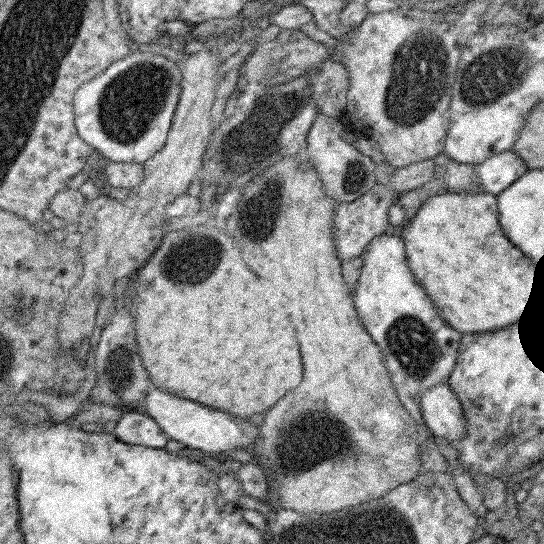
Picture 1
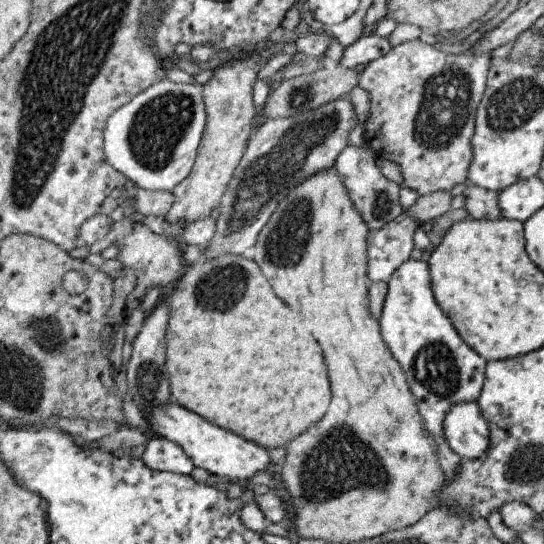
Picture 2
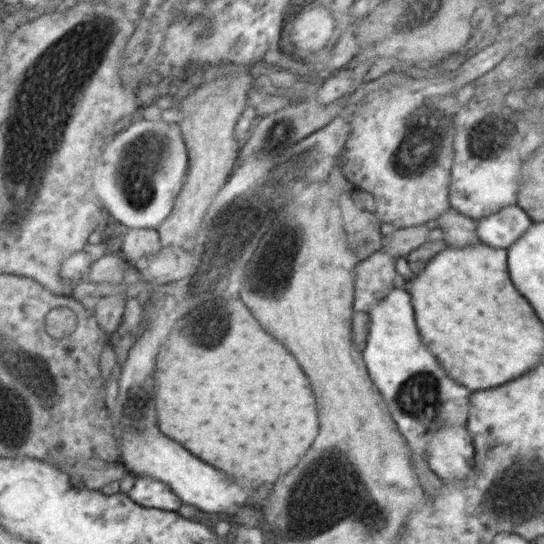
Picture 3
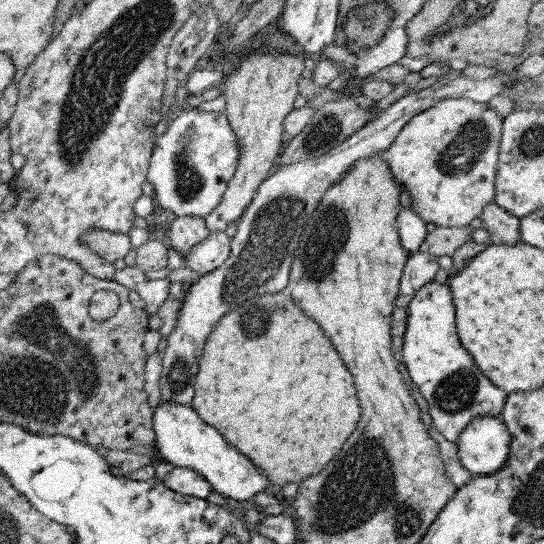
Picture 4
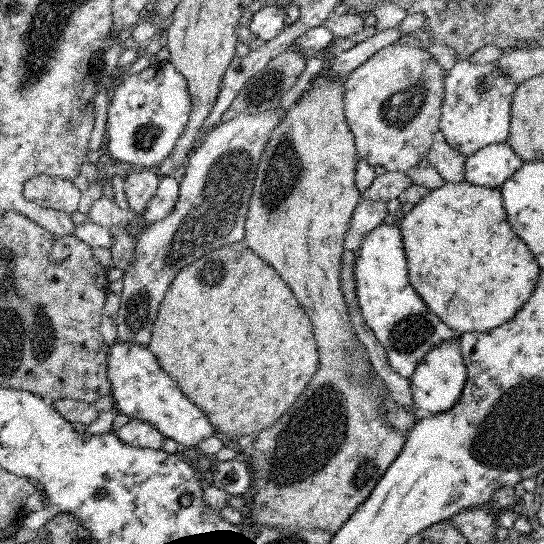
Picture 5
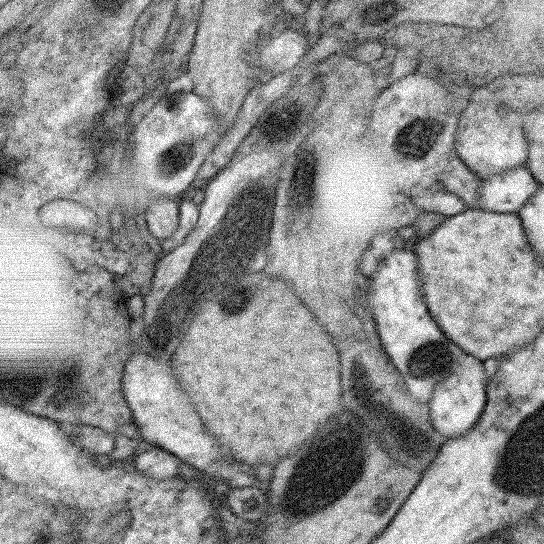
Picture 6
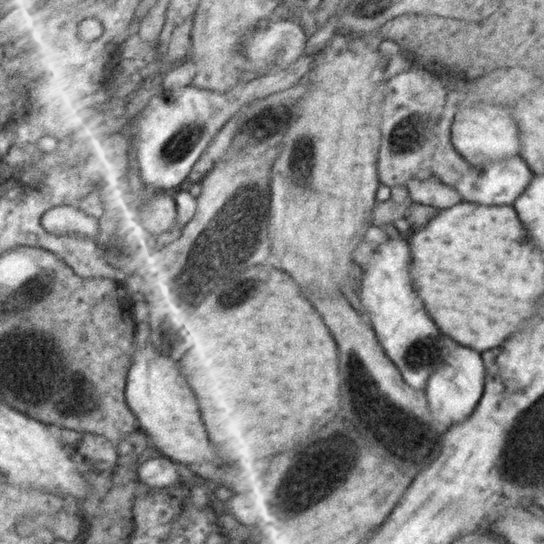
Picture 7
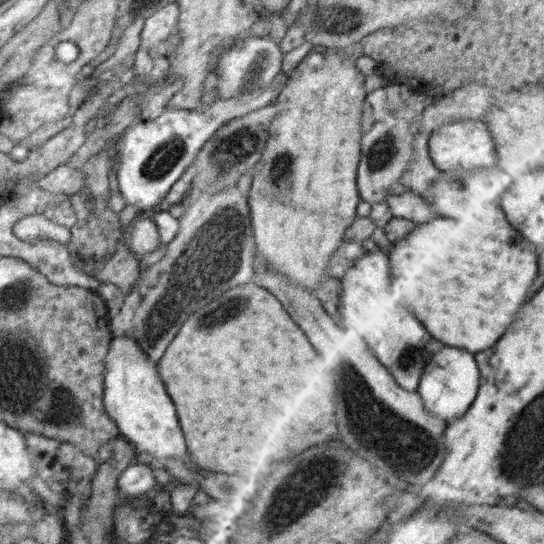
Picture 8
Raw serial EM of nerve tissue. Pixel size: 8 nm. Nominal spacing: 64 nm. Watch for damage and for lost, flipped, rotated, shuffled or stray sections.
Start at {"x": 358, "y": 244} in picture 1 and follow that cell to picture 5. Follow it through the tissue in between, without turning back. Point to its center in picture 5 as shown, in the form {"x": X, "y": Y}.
{"x": 370, "y": 214}

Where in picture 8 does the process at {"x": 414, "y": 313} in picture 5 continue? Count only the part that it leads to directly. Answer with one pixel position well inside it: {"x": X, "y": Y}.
{"x": 396, "y": 338}

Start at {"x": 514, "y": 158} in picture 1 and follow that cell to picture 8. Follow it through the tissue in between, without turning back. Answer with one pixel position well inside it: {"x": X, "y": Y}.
{"x": 465, "y": 197}

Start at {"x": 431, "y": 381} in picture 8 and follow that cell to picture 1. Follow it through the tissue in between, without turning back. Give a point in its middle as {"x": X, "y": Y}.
{"x": 444, "y": 412}

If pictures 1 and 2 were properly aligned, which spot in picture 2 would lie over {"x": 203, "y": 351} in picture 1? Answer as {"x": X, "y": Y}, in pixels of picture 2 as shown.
{"x": 231, "y": 377}

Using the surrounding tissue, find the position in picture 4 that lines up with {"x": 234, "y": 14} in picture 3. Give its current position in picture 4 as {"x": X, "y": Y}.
{"x": 290, "y": 5}

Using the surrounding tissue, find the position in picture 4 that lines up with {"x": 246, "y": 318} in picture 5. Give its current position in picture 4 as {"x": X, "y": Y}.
{"x": 292, "y": 371}

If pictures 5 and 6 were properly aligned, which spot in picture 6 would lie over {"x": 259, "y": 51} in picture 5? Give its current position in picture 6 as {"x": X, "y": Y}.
{"x": 279, "y": 78}

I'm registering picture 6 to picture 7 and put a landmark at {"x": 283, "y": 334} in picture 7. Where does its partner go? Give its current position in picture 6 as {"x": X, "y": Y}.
{"x": 286, "y": 341}

